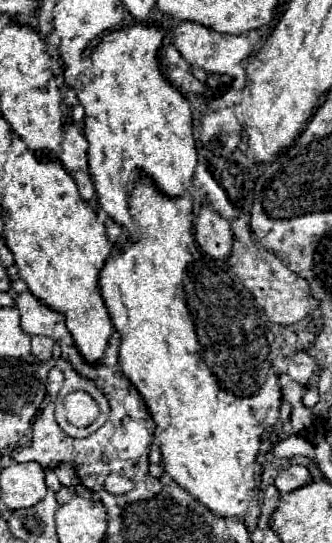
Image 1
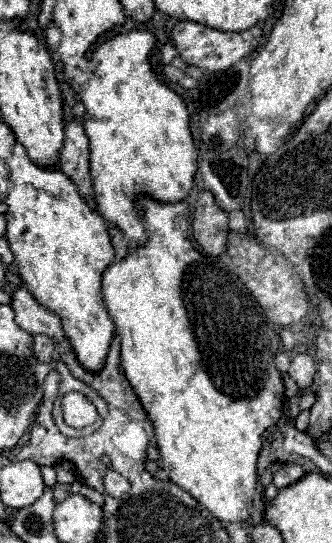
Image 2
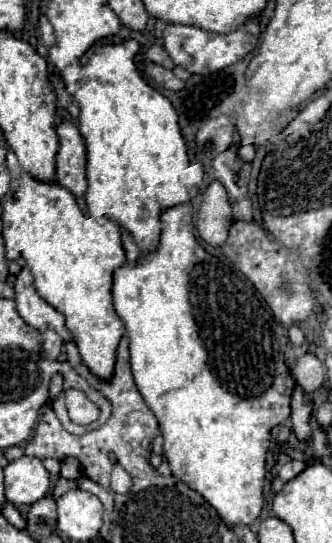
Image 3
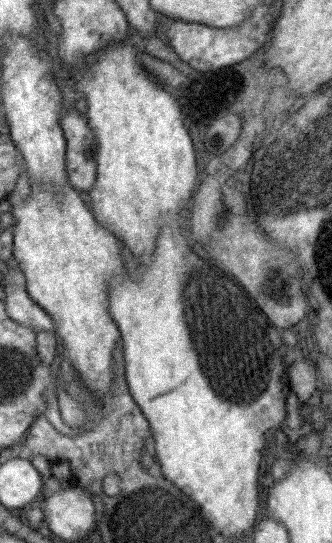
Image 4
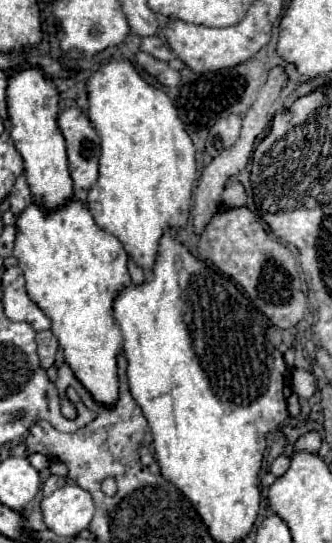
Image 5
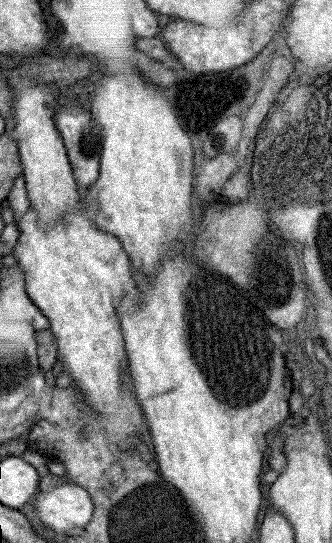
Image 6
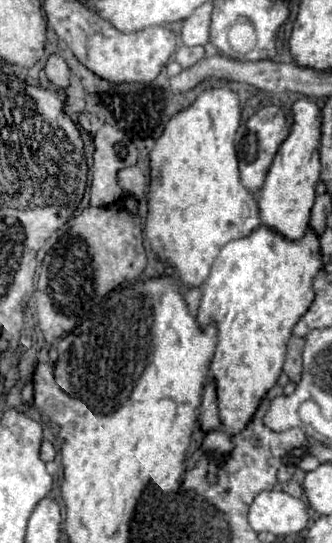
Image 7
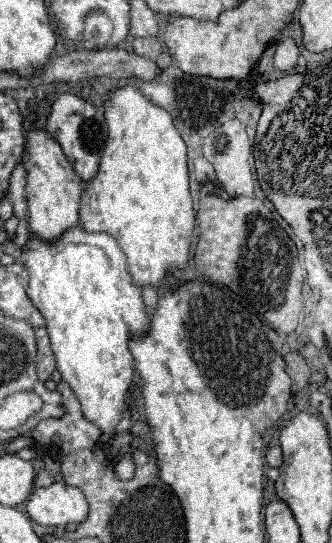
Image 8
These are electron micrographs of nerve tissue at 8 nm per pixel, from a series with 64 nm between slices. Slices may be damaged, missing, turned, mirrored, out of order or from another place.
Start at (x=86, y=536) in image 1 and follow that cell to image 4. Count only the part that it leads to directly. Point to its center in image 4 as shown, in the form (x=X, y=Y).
(x=70, y=514)

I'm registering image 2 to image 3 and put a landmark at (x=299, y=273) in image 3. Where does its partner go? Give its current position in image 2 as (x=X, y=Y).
(x=292, y=276)

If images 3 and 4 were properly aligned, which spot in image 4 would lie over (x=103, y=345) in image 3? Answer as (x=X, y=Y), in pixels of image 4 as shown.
(x=96, y=348)

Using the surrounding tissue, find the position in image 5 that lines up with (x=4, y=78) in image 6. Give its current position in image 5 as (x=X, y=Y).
(x=4, y=78)

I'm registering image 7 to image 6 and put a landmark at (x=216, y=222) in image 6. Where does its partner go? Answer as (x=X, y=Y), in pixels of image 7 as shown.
(x=123, y=230)

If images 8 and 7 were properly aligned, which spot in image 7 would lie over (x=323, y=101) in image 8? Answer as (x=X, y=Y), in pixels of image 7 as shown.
(x=16, y=109)

